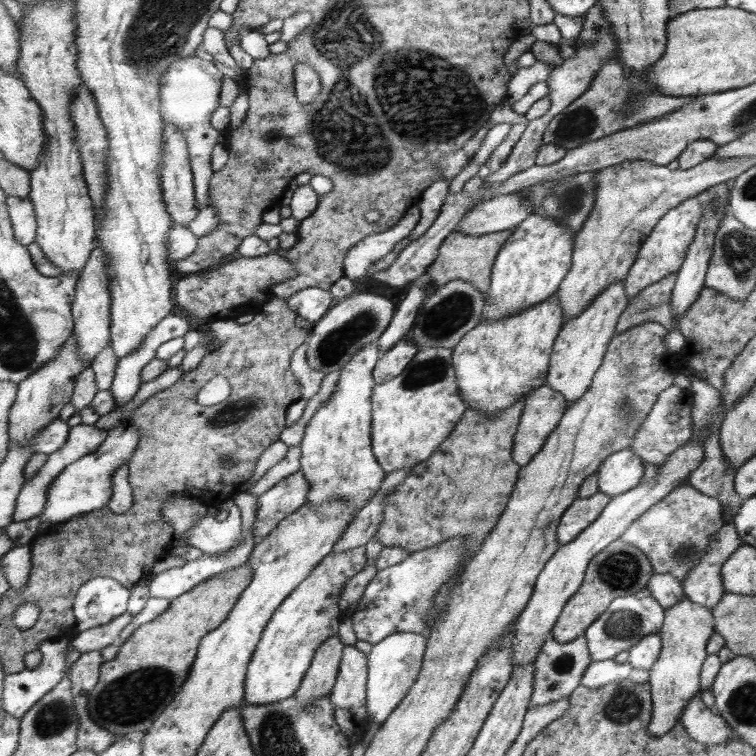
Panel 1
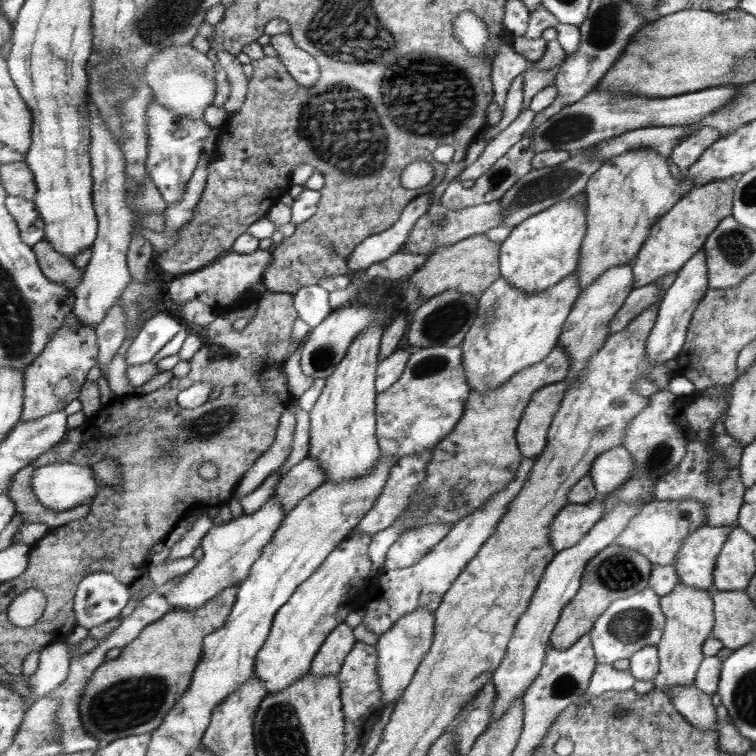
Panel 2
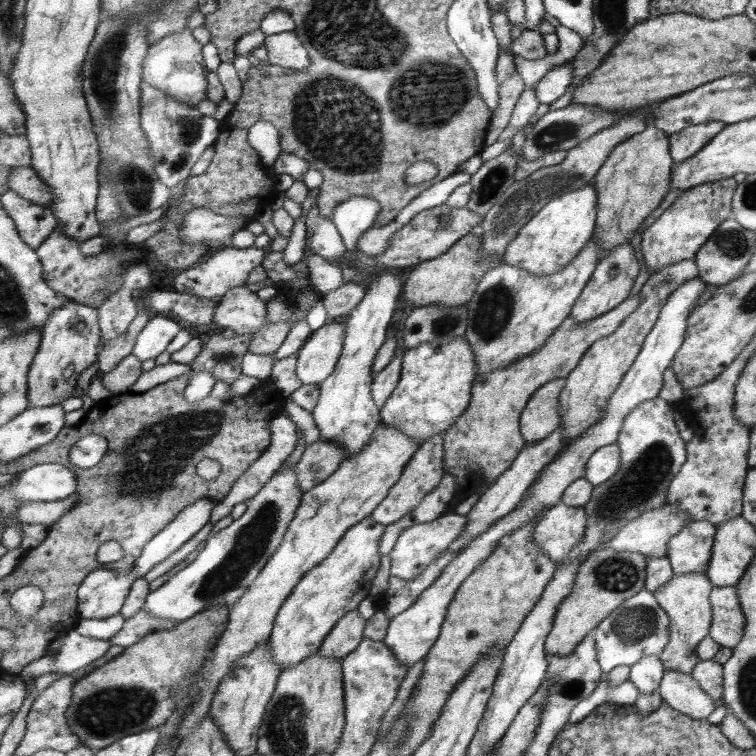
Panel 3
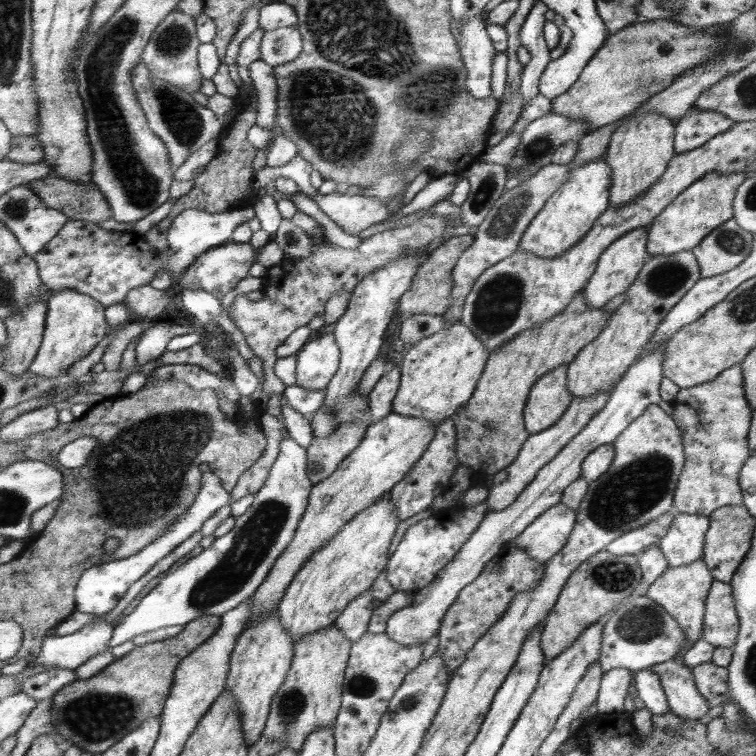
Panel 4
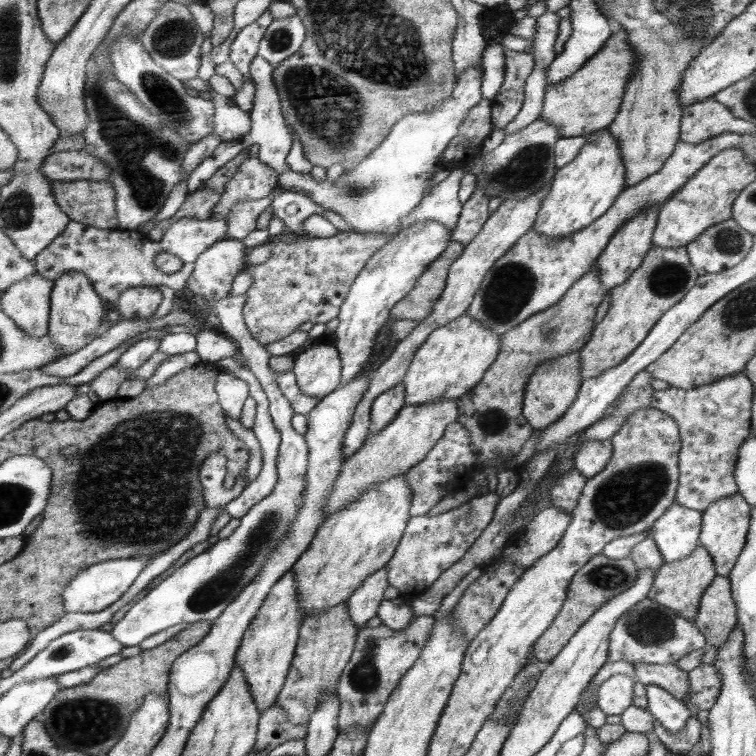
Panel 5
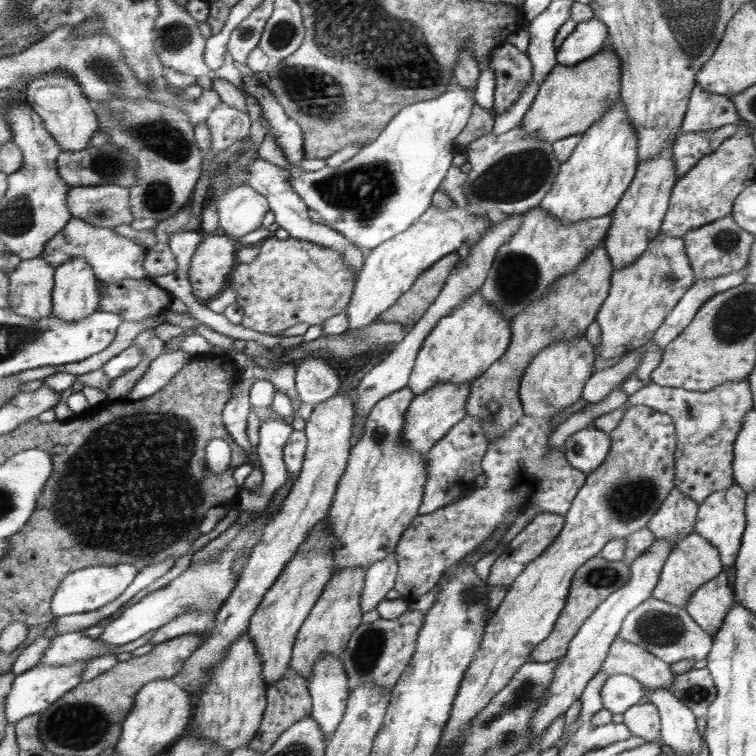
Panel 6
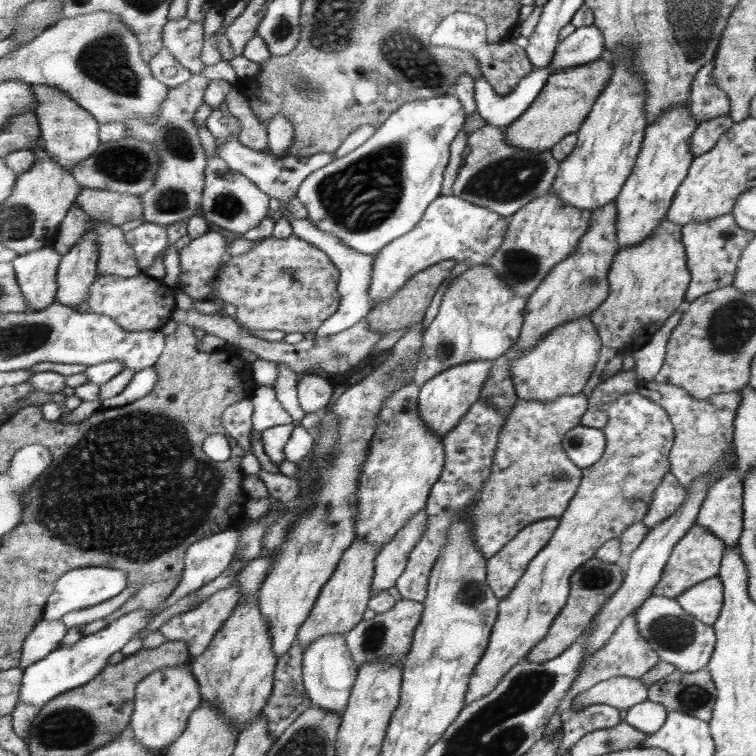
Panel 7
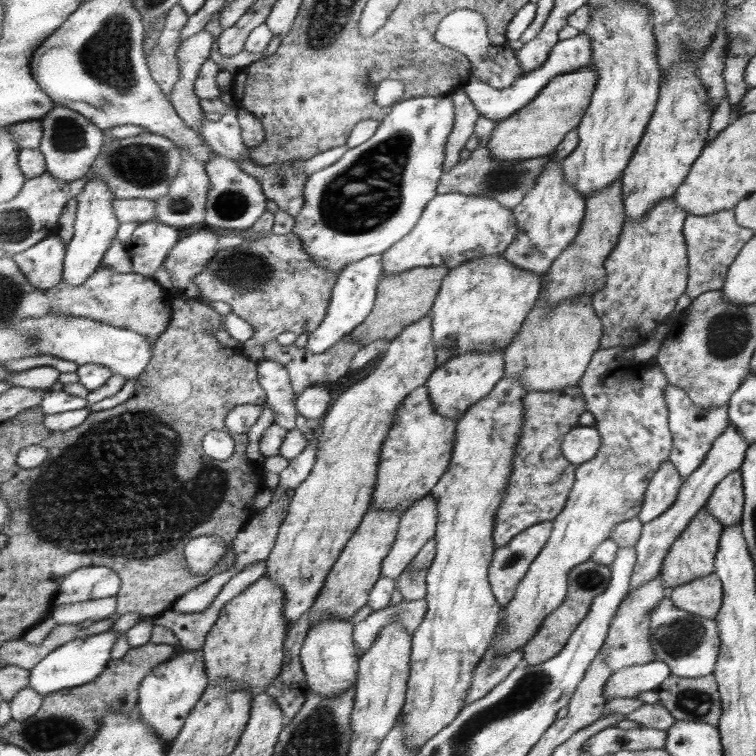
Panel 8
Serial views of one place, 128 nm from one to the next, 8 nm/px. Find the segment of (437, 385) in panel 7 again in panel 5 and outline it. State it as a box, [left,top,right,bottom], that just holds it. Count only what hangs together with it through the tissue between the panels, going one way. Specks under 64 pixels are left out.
[328,398,460,516]

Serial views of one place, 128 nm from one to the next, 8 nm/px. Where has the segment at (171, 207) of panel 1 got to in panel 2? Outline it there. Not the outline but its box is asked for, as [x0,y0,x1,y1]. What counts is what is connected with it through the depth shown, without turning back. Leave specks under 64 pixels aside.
[148,95,214,205]

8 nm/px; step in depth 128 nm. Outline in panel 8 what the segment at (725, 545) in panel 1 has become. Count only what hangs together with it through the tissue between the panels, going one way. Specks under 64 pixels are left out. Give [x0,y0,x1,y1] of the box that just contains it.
[636,459,682,524]

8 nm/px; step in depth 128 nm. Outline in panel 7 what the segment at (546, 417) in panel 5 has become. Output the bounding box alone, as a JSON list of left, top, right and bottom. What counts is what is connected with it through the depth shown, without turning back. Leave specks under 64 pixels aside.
[513,315,600,401]

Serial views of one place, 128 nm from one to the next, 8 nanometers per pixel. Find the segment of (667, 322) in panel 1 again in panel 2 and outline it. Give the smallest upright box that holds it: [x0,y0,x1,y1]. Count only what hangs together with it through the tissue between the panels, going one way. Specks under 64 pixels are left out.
[610,283,661,333]

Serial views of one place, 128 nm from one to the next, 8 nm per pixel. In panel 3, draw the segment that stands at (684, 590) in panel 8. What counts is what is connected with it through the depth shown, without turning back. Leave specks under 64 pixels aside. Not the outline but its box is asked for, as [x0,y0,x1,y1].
[706,586,744,649]

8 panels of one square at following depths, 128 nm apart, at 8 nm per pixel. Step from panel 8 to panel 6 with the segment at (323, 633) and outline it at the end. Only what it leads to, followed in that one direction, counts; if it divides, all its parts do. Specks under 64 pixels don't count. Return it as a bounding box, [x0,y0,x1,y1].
[309,653,349,739]

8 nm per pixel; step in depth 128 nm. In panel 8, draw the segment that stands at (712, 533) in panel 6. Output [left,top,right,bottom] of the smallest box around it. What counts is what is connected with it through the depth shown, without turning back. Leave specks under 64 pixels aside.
[703,469,743,527]

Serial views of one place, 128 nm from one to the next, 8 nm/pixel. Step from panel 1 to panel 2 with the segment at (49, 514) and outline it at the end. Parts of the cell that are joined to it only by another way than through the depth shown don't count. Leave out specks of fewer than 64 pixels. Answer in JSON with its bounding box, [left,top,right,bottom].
[32,461,100,514]

